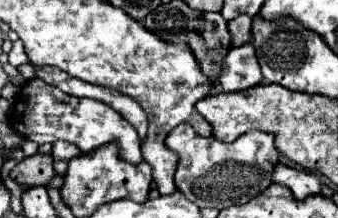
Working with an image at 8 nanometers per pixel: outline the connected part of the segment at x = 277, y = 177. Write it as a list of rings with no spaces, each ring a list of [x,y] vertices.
[[[277,165],[273,171],[273,181],[287,185],[293,193],[295,199],[305,199],[309,195],[319,195],[321,193],[321,181],[307,171],[299,171],[287,165]]]

